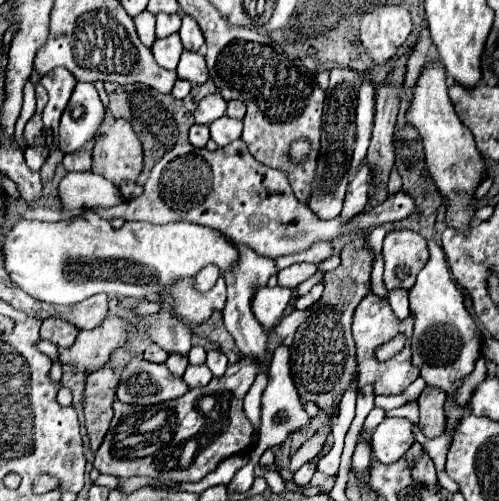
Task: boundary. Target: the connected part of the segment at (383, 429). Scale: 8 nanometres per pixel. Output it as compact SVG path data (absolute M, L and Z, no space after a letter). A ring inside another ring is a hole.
M384 418L372 432L372 456L382 464L392 464L412 446L412 422L406 418Z

